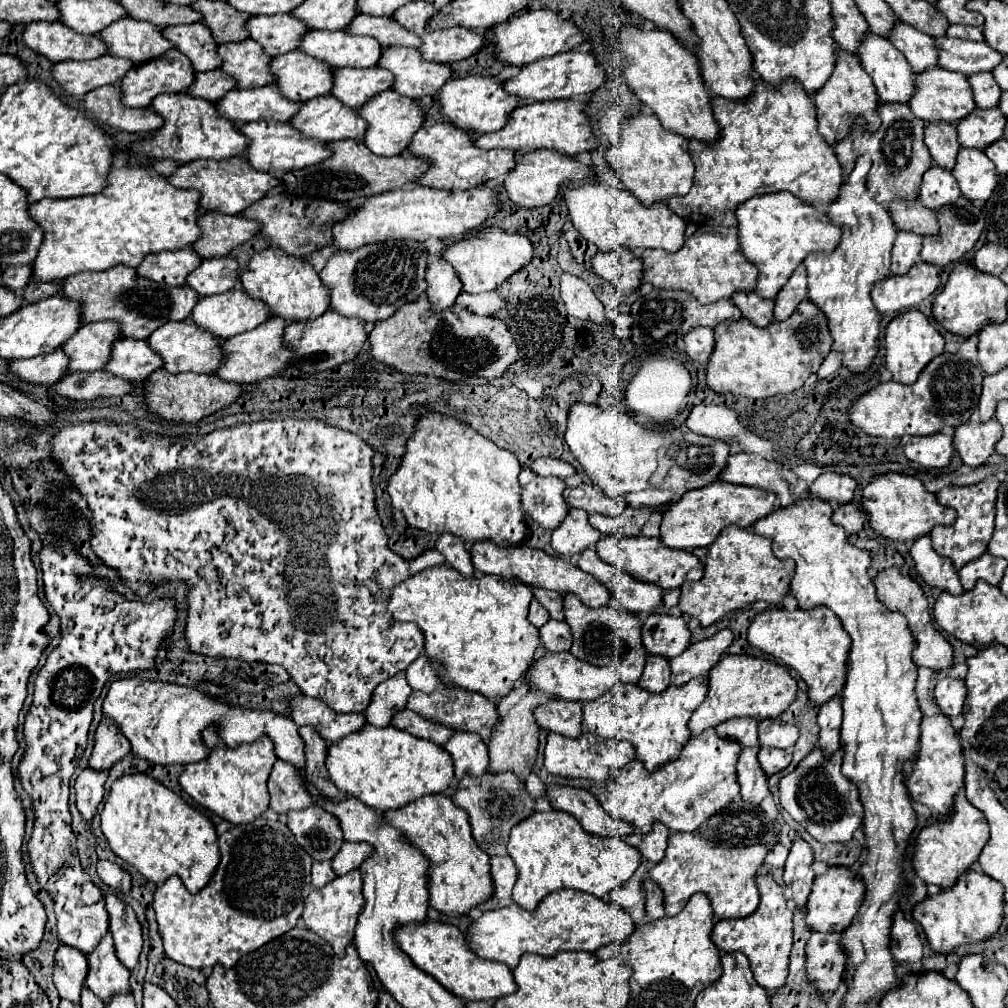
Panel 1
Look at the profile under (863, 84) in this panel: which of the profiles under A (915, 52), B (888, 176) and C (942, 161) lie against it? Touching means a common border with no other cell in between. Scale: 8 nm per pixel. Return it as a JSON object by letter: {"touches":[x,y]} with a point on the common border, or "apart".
{"A":"apart","B":{"touches":[863,125]},"C":"apart"}

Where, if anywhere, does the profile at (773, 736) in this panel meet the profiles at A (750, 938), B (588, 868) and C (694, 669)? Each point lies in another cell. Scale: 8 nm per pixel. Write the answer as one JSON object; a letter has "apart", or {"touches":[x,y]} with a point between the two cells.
{"A":"apart","B":"apart","C":"apart"}

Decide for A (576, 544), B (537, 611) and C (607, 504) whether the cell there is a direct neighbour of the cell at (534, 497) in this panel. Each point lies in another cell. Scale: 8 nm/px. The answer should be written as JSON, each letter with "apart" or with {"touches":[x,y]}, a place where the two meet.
{"A":{"touches":[562,519]},"B":"apart","C":{"touches":[564,498]}}

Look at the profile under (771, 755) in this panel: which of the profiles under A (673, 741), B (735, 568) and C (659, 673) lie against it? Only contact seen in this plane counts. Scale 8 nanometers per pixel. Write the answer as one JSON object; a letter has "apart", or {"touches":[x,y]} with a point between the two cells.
{"A":"apart","B":"apart","C":"apart"}

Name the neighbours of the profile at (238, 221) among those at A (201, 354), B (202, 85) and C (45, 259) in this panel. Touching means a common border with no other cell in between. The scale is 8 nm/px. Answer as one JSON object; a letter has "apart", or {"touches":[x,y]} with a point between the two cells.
{"A":"apart","B":"apart","C":{"touches":[199,228]}}

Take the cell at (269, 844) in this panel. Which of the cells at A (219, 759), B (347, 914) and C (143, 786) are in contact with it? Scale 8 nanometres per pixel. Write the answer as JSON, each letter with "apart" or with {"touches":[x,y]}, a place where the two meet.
{"A":{"touches":[248,823]},"B":{"touches":[303,903]},"C":{"touches":[206,884]}}

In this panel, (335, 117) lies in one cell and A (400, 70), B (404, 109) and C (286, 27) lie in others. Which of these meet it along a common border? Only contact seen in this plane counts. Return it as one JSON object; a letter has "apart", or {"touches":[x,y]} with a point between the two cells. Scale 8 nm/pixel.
{"A":"apart","B":{"touches":[366,123]},"C":"apart"}

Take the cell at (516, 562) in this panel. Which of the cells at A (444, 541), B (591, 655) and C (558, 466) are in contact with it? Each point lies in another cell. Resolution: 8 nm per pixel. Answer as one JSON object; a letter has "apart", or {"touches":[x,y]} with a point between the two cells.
{"A":{"touches":[471,559]},"B":{"touches":[585,603]},"C":"apart"}

